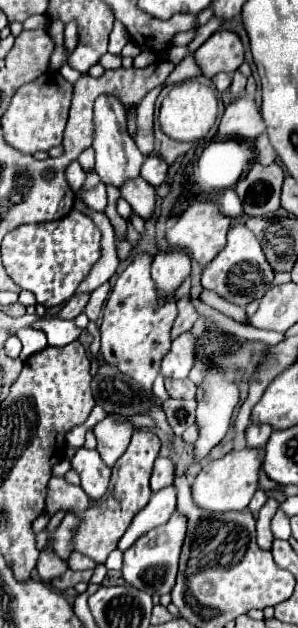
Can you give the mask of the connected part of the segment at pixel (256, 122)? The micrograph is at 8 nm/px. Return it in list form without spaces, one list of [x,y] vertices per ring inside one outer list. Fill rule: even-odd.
[[[241,96],[235,98],[227,108],[219,122],[217,134],[221,138],[237,138],[251,142],[265,130],[265,122],[257,110],[257,104],[253,98]]]

